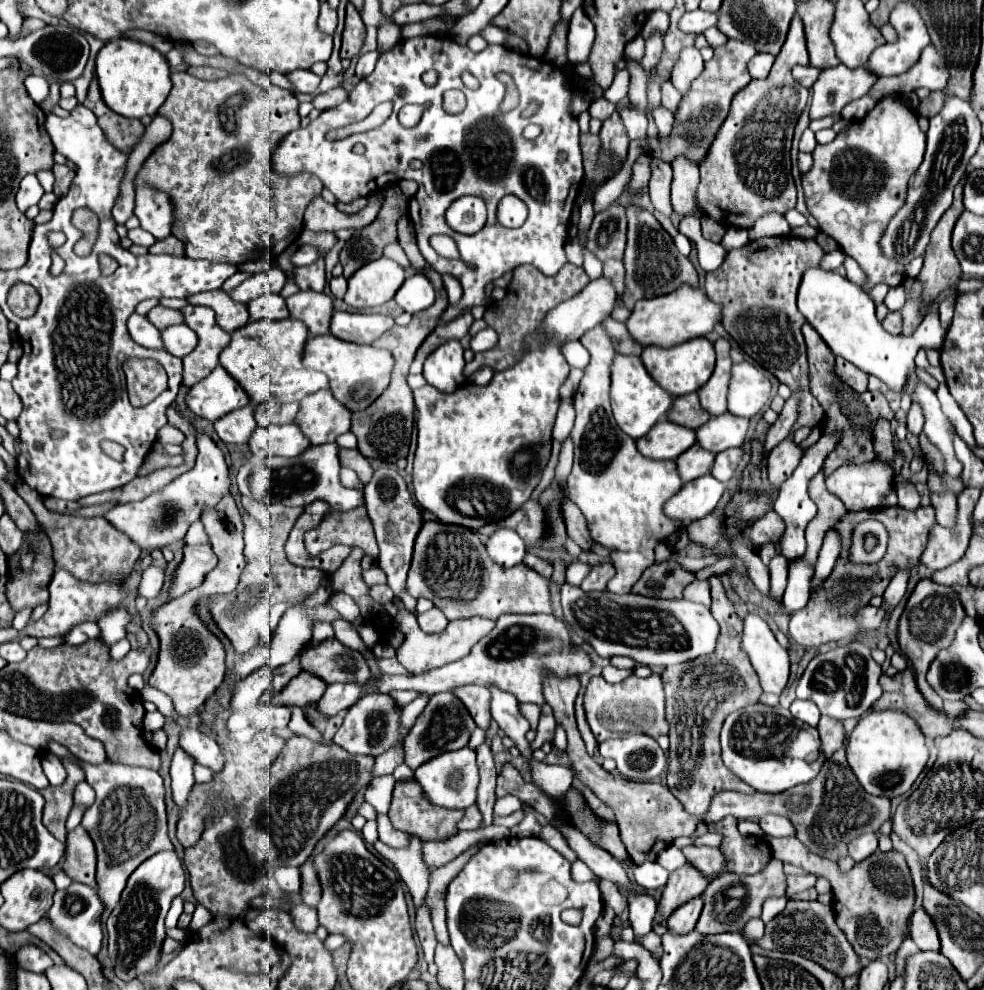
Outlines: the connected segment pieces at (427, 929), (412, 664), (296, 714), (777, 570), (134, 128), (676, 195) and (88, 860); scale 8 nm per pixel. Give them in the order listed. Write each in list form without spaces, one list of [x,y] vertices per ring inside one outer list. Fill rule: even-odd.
[[[426,904],[420,910],[416,910],[416,934],[420,938],[420,944],[422,944],[426,962],[430,964],[432,958],[434,958],[436,934],[434,934],[434,928],[432,928],[432,922],[430,922],[430,912],[428,912]]]
[[[400,610],[392,622],[392,626],[396,630],[400,630],[404,634],[404,642],[402,646],[396,650],[396,656],[400,660],[400,664],[410,672],[410,674],[420,674],[420,672],[428,672],[432,668],[444,666],[448,662],[460,660],[462,656],[468,656],[472,650],[472,644],[478,644],[484,636],[488,636],[488,632],[496,626],[496,620],[488,620],[488,618],[480,618],[480,616],[472,616],[472,618],[464,618],[464,620],[456,620],[450,622],[446,626],[446,630],[442,634],[424,634],[416,622],[416,616],[408,610]]]
[[[288,706],[288,708],[292,710],[292,718],[290,718],[290,724],[288,724],[288,728],[292,732],[304,734],[304,736],[308,736],[310,740],[316,740],[316,742],[324,742],[324,738],[320,736],[320,732],[316,732],[314,728],[310,728],[310,724],[304,720],[302,708],[298,708],[298,706]]]
[[[782,554],[770,560],[770,594],[782,598],[788,584],[788,560]]]
[[[92,78],[90,82],[90,88],[88,88],[88,96],[84,100],[84,106],[90,108],[96,118],[98,118],[98,124],[100,128],[104,130],[106,138],[120,150],[120,152],[126,152],[130,154],[134,144],[140,140],[142,132],[144,132],[144,126],[140,120],[134,120],[134,118],[124,118],[116,112],[112,112],[104,100],[102,100],[102,94],[100,94],[100,88],[98,88],[98,80]]]
[[[676,156],[672,162],[671,203],[682,216],[700,216],[696,208],[696,190],[700,182],[699,167],[688,156]]]
[[[76,828],[68,834],[66,840],[66,856],[64,856],[64,872],[74,882],[84,882],[92,888],[96,888],[96,852],[94,844],[84,832],[84,828]]]

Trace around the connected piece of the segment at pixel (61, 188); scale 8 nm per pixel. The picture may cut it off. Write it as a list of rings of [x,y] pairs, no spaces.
[[[54,164],[52,168],[54,176],[56,176],[56,182],[54,182],[54,194],[60,198],[64,194],[68,194],[68,188],[72,184],[72,178],[74,178],[74,170],[70,170],[68,166],[60,166],[60,164]]]

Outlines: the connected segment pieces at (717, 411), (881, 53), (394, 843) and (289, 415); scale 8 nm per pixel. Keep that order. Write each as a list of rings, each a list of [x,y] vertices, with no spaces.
[[[718,338],[714,342],[716,348],[716,370],[710,376],[710,380],[698,390],[700,404],[706,412],[712,412],[712,416],[720,416],[726,410],[726,394],[728,384],[732,378],[732,360],[730,360],[730,342],[726,338]]]
[[[898,4],[892,10],[890,24],[896,28],[898,40],[878,46],[872,52],[868,66],[876,76],[896,76],[910,70],[918,62],[922,50],[930,44],[924,20],[912,4]]]
[[[382,814],[378,816],[378,838],[392,848],[398,848],[398,840],[400,840],[400,848],[408,846],[408,834],[392,828],[389,817],[382,816]]]
[[[272,398],[270,402],[262,402],[254,410],[254,418],[258,426],[270,426],[270,424],[288,424],[294,422],[294,416],[298,412],[296,402],[280,402]]]

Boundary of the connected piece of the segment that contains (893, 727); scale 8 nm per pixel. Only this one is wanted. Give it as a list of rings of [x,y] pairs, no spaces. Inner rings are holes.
[[[902,710],[870,712],[862,716],[848,738],[848,764],[852,766],[862,788],[874,796],[896,798],[906,794],[926,768],[928,756],[930,752],[924,732],[916,720]]]

